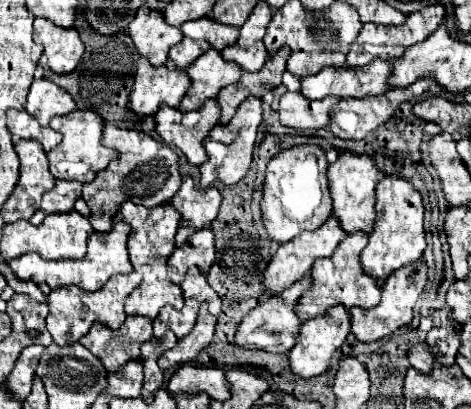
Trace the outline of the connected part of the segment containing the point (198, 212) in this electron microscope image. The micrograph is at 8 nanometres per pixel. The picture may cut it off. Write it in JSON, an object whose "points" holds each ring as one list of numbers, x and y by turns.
{"points":[[186,178,170,204,180,212,186,226,200,230,216,218,220,202,222,196,216,188,196,188,192,178]]}

